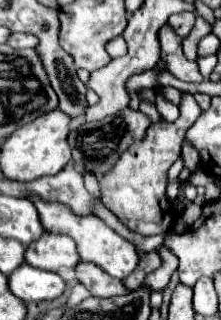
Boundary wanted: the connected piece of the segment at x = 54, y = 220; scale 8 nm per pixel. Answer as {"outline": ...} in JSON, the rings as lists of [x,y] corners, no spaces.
{"outline":[[[32,197],[32,203],[36,205],[36,209],[40,213],[40,221],[42,221],[46,231],[68,235],[76,241],[76,247],[78,247],[78,253],[80,253],[82,261],[88,261],[88,263],[94,263],[94,265],[102,267],[108,275],[112,275],[116,279],[126,279],[134,271],[134,267],[138,265],[140,255],[138,255],[136,247],[130,241],[126,241],[124,237],[120,237],[114,229],[110,229],[102,219],[98,219],[98,217],[78,217],[66,205],[40,201],[38,197]]]}

